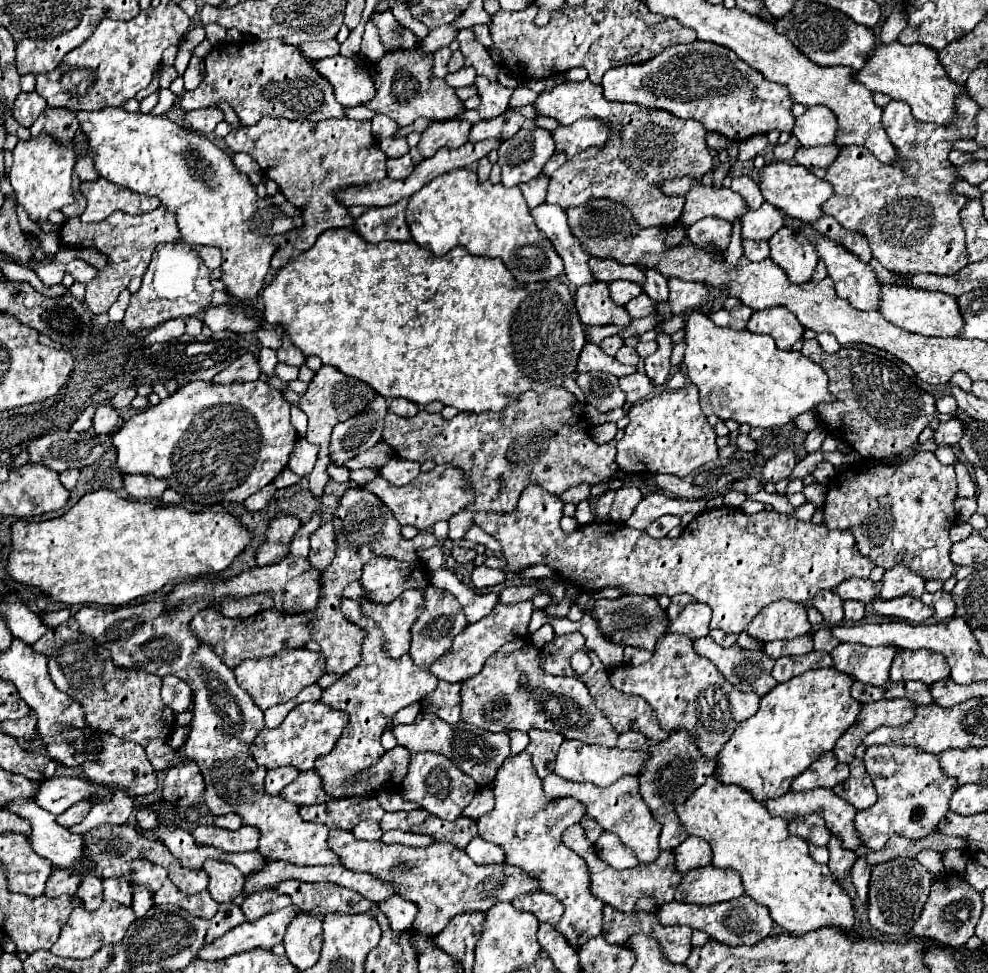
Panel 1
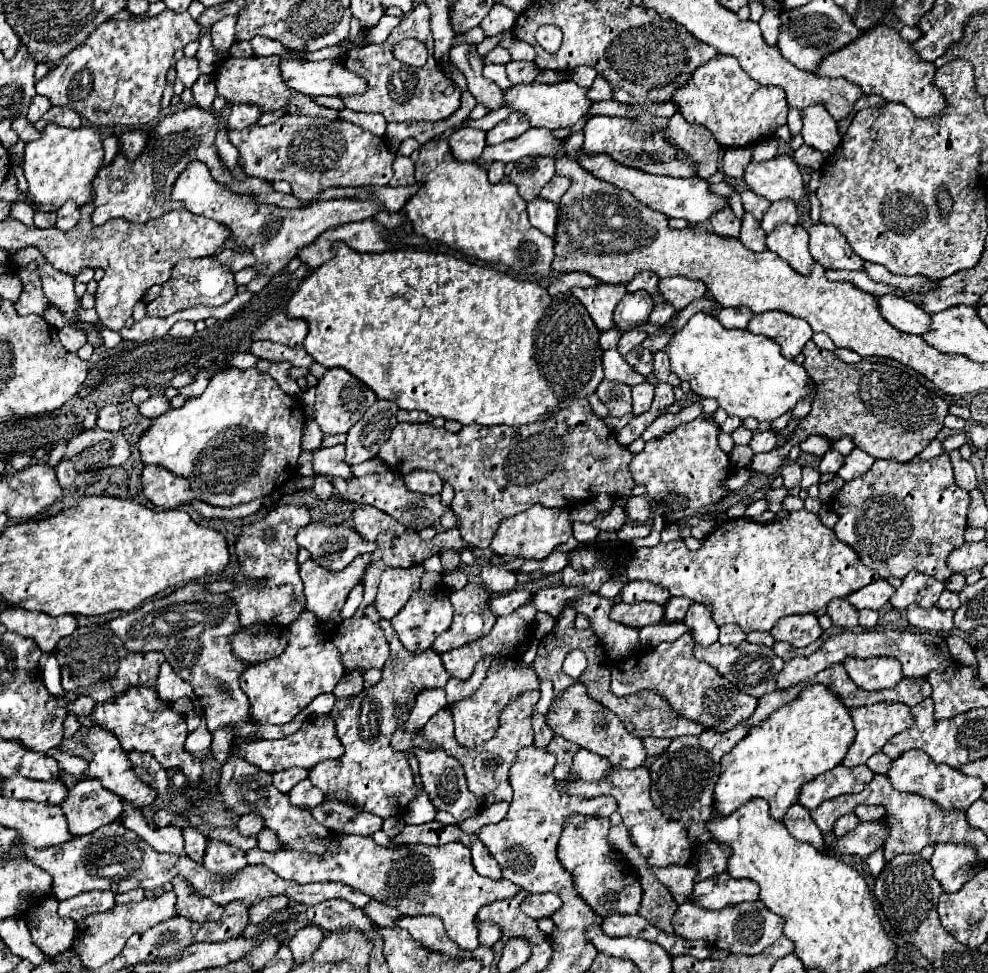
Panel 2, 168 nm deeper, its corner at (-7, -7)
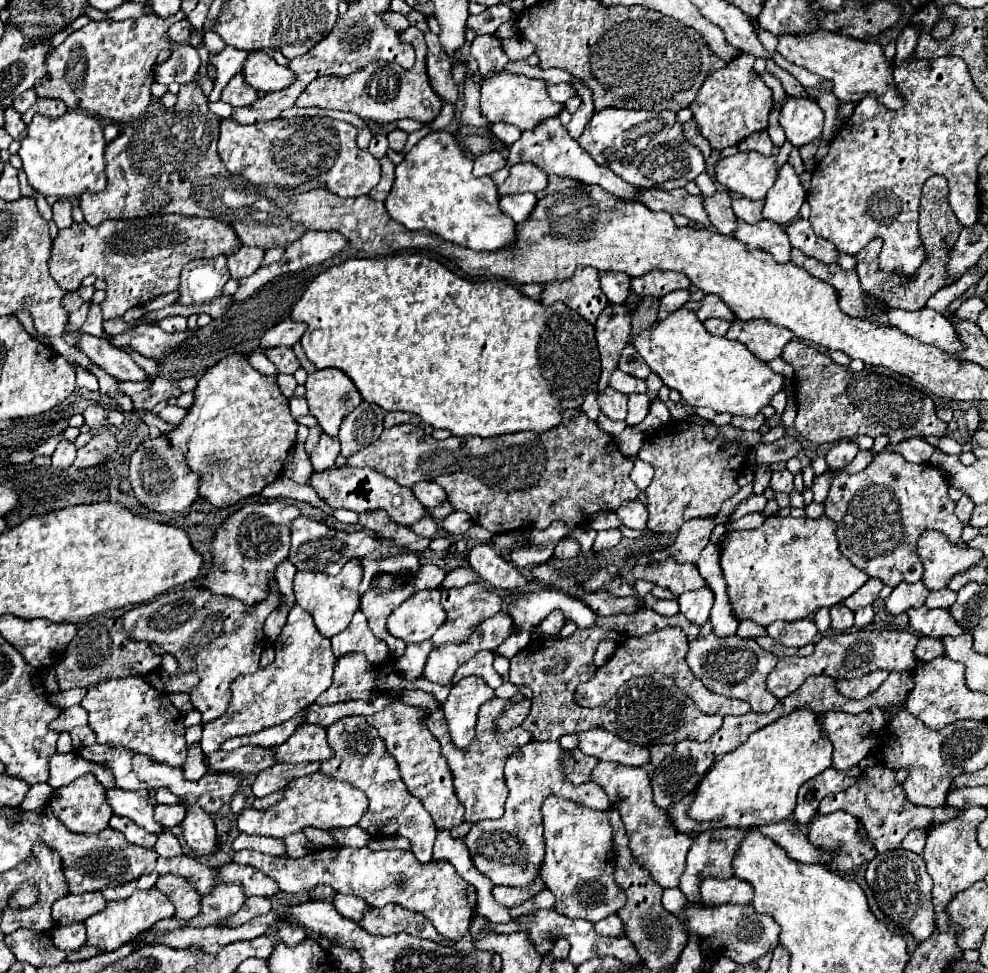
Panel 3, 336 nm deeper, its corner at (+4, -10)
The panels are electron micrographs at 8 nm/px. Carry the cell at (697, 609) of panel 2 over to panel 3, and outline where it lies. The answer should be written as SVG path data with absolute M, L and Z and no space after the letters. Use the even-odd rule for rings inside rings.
M701 588L697 592L685 592L679 596L679 606L681 606L681 614L697 624L703 626L705 622L709 622L709 612L713 606L713 592L709 588Z

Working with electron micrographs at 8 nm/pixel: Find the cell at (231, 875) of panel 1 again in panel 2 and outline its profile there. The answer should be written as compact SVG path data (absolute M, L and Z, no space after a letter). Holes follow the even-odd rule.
M208 841L202 865L220 877L228 877L246 867L246 855L228 843Z

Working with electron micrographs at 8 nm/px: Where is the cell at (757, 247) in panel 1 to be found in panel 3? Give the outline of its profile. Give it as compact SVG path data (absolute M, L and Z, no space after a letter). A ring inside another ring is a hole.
M717 192L715 196L705 198L705 210L709 214L711 226L725 236L733 236L737 230L737 216L731 208L731 196L727 192Z

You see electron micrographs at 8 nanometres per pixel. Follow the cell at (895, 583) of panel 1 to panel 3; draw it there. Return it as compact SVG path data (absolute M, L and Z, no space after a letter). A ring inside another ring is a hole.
M901 582L899 586L893 588L891 596L885 600L885 606L891 614L897 616L897 614L905 612L907 608L921 608L927 594L929 594L929 590L923 582L915 582L915 584Z

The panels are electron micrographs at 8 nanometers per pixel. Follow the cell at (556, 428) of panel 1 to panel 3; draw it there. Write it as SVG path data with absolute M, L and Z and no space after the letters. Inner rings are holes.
M565 410L561 424L543 434L517 432L497 438L451 436L447 440L435 440L433 436L427 436L419 426L399 424L383 430L383 434L373 444L363 448L355 456L349 456L347 466L369 466L407 488L419 480L437 482L447 492L447 500L453 510L471 514L471 520L487 528L491 534L519 528L547 528L553 520L563 520L571 526L579 526L591 514L599 510L617 510L621 502L635 500L639 494L637 486L629 478L633 462L619 452L615 440L609 438L609 434L605 434L605 430L601 430L597 422L589 420L583 410Z

